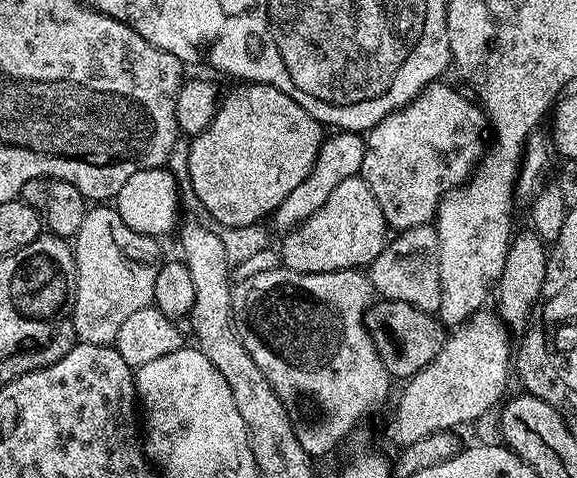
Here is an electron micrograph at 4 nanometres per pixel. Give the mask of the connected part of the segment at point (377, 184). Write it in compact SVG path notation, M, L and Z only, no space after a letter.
M446 81L428 84L408 105L385 115L365 136L364 165L360 178L372 189L372 197L380 201L387 228L395 232L427 226L437 216L443 197L469 180L484 154L482 138L488 135L485 111L469 94L461 95Z

